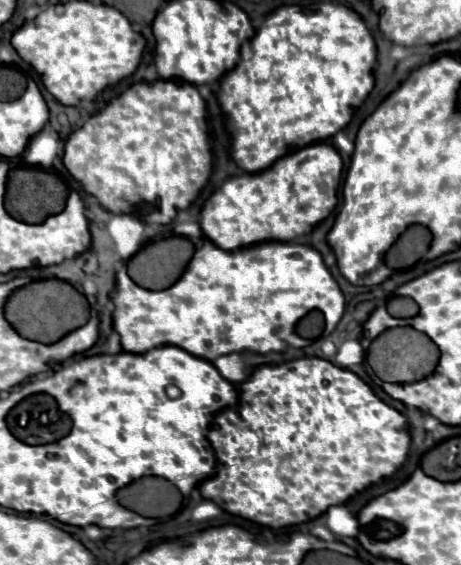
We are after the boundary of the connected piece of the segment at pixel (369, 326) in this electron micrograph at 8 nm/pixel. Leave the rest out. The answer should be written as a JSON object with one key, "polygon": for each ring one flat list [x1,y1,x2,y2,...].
{"polygon":[[380,305,380,307,376,307,376,309,372,311,372,315,370,315,368,321,364,323,364,327,366,327,366,331,370,333,370,337,374,339,376,335,380,335,380,331,386,331,388,327,396,327,396,323,398,323,398,327,400,327,400,323,404,323,404,319,394,319,394,317,390,317,388,311,386,311,386,307]]}

